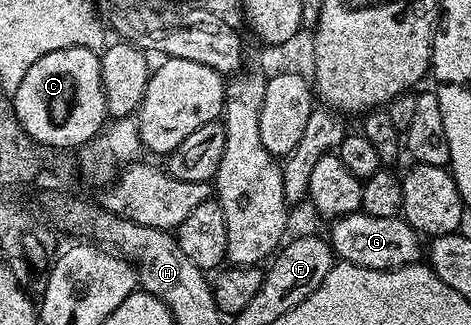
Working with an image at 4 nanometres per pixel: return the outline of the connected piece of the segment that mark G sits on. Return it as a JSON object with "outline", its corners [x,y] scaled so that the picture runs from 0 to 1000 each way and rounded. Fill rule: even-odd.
{"outline":[[[760,649],[707,674],[699,695],[703,702],[696,742],[703,769],[728,806],[792,831],[826,831],[877,815],[894,797],[890,794],[894,723],[849,665],[798,668]]]}

